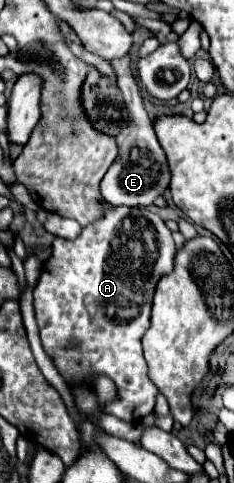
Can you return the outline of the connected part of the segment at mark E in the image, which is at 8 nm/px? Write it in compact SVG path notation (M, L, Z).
M127 53L125 57L113 59L109 61L113 65L113 69L117 71L117 85L123 91L125 97L125 107L129 109L131 115L131 123L127 127L121 129L121 133L117 135L117 145L119 145L119 155L113 161L113 165L109 167L109 171L105 173L103 181L101 181L101 195L103 199L115 203L115 205L127 205L127 207L147 207L153 205L153 201L157 197L161 197L171 183L171 171L167 165L167 157L165 151L161 149L153 129L151 129L151 121L147 111L143 109L143 101L141 101L141 89L137 83L137 77L131 69L131 55Z

